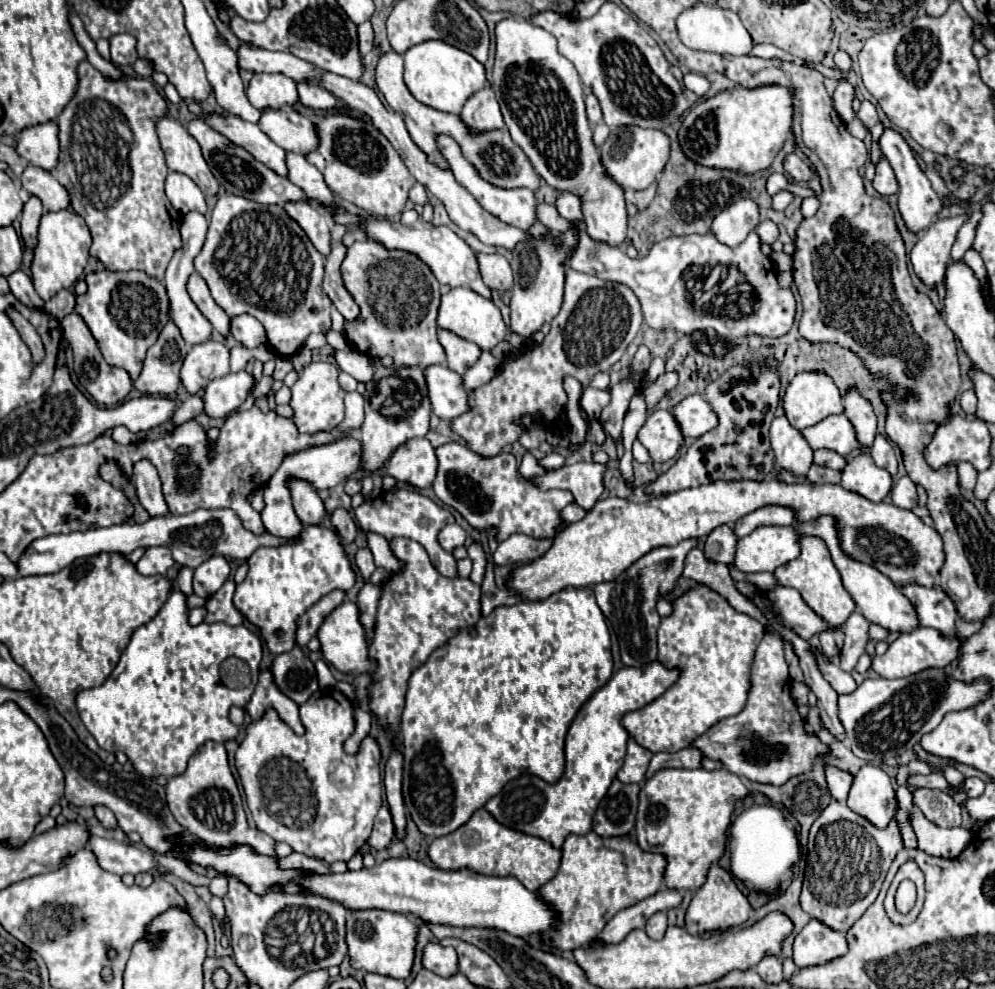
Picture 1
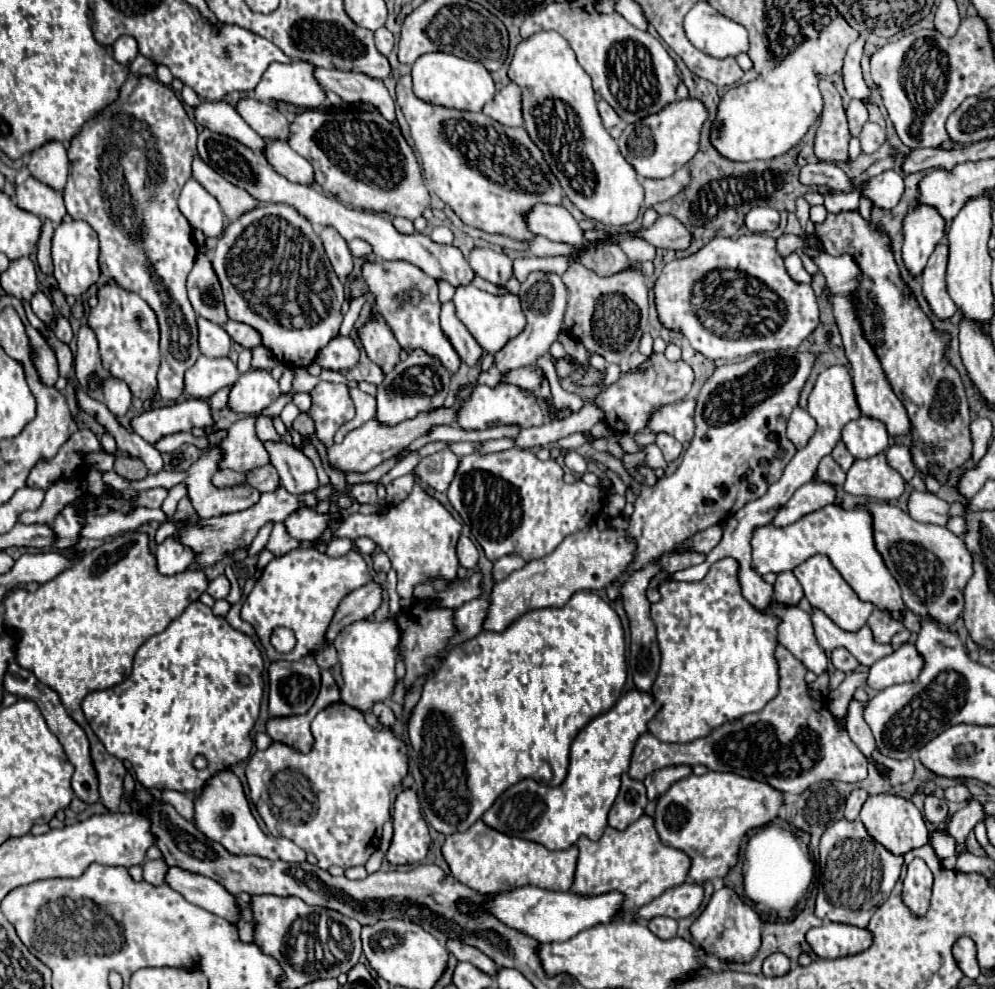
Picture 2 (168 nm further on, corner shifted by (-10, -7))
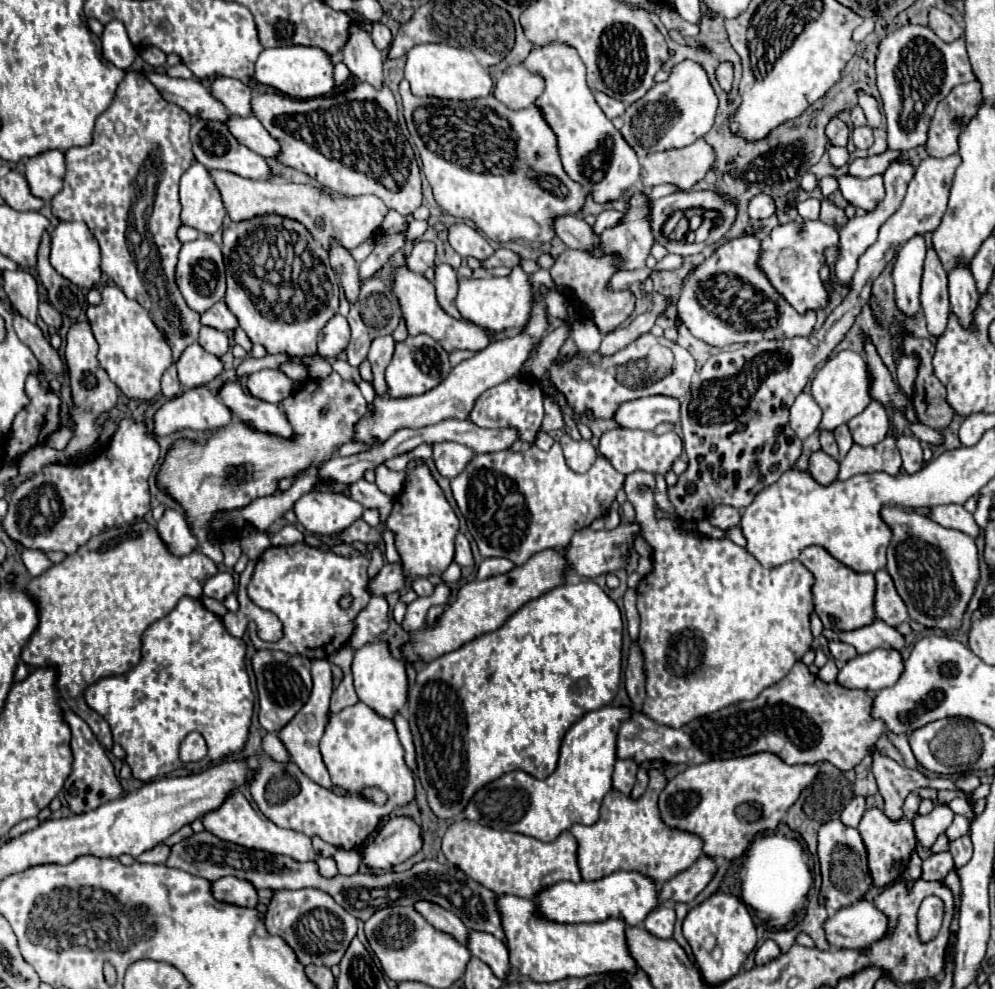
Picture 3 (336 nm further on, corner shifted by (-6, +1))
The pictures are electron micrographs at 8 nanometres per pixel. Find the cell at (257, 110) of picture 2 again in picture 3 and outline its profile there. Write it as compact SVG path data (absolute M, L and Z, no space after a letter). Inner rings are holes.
M217 77L211 83L211 93L227 107L235 117L253 117L251 99L253 93L247 83L231 77Z

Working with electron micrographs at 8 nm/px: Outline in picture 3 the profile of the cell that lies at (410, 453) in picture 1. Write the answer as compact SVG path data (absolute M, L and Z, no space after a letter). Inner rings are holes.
M435 443L433 445L435 467L447 479L459 475L471 457L473 457L473 451L469 451L469 447L461 447L459 443Z

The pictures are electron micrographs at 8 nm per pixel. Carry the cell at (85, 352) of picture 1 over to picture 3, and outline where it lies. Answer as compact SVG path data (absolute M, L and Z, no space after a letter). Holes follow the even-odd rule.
M75 321L69 327L67 333L67 347L65 347L65 361L67 361L67 371L71 379L71 395L73 395L74 407L70 410L71 421L73 424L73 439L63 451L55 451L49 445L37 445L33 451L29 451L25 457L21 457L19 471L29 471L31 475L37 475L43 467L53 465L53 463L63 463L71 465L77 459L83 457L83 453L97 443L97 433L95 433L94 419L97 419L101 413L109 413L119 399L119 389L117 385L109 379L107 371L99 365L97 361L97 343L91 333L91 327L87 321Z

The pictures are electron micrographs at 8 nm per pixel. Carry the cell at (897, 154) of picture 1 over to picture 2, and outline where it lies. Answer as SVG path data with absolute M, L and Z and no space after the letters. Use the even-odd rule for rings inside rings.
M913 203L905 217L903 233L903 263L907 271L919 279L929 255L945 235L945 221L933 207Z

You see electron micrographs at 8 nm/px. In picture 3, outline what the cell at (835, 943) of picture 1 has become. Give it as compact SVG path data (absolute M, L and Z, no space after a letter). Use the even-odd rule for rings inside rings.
M863 899L853 907L843 907L833 913L833 917L823 923L823 931L831 947L855 949L881 939L887 931L887 919L873 903Z

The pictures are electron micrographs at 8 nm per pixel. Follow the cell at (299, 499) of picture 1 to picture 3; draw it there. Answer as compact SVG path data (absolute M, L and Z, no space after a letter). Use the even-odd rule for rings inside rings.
M227 381L219 391L221 401L231 409L231 413L251 429L259 433L277 435L283 439L293 439L293 429L287 417L279 411L277 405L253 399L249 393L243 391L241 385L235 381Z

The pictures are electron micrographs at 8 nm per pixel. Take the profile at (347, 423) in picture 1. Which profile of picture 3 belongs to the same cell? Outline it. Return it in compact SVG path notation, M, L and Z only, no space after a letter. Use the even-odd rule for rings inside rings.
M339 373L309 381L307 385L309 387L301 387L293 393L293 397L283 401L283 409L293 427L291 441L257 433L237 421L235 425L219 429L205 445L177 441L169 451L161 471L157 473L157 485L181 503L197 539L207 539L207 523L217 509L245 507L255 497L277 493L281 477L293 479L309 467L319 467L339 445L351 441L353 425L367 413L367 401L359 387L341 379ZM323 407L329 407L325 417L321 415Z

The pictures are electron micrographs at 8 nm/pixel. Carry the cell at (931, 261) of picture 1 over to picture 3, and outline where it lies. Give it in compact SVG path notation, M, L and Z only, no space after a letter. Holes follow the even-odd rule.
M933 249L927 251L925 267L923 267L923 283L921 283L921 307L927 319L927 329L931 335L939 337L947 325L951 315L949 307L949 287L947 273L937 259Z

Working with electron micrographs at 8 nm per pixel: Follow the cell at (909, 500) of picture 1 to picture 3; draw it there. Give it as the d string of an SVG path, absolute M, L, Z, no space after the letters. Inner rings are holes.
M935 505L929 509L931 511L931 519L943 527L951 527L951 529L959 529L971 537L979 535L979 527L973 521L973 515L967 513L963 509L963 505Z

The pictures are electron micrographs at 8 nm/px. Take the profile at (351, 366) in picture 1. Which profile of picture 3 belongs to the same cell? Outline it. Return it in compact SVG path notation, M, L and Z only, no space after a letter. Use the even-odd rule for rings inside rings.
M335 315L321 331L321 337L319 337L319 349L317 353L323 357L323 359L335 359L341 351L347 349L349 345L349 339L351 339L351 331L349 331L349 323L343 315Z

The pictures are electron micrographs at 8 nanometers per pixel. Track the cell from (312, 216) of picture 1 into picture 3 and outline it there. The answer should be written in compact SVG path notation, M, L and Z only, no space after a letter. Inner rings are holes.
M331 241L329 259L331 259L333 271L339 273L341 285L343 285L343 289L345 289L345 297L349 299L349 303L353 303L353 301L357 299L357 291L359 291L359 287L361 287L355 259L353 259L351 253L349 253L343 245L339 245L337 241Z

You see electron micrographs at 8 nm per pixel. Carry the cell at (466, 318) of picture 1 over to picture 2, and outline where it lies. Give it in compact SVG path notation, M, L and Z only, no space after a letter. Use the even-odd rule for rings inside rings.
M461 285L461 287L457 287L453 303L455 303L455 311L457 311L457 317L461 319L461 323L471 331L475 341L487 353L497 353L499 349L505 347L507 341L511 341L525 329L525 315L521 311L521 303L515 293L493 295L493 293L481 291L473 285Z

